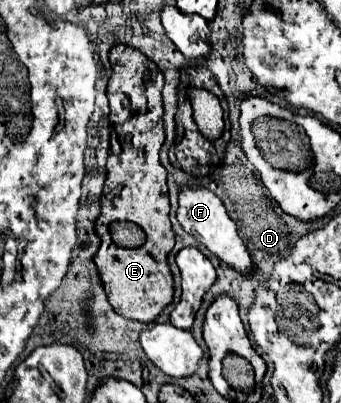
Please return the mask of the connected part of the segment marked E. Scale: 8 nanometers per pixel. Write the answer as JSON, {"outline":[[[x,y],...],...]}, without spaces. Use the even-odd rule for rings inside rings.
{"outline":[[[114,46],[110,50],[112,76],[108,82],[110,122],[122,152],[108,156],[108,178],[102,190],[102,210],[96,220],[96,232],[102,240],[94,262],[112,308],[138,322],[152,324],[156,316],[174,298],[174,278],[168,266],[168,254],[174,248],[174,232],[168,220],[170,202],[166,186],[166,170],[160,164],[160,148],[166,140],[162,88],[164,76],[160,68],[142,52],[130,46]],[[114,220],[132,220],[146,232],[146,242],[140,248],[120,248],[112,242],[108,226]]]}

